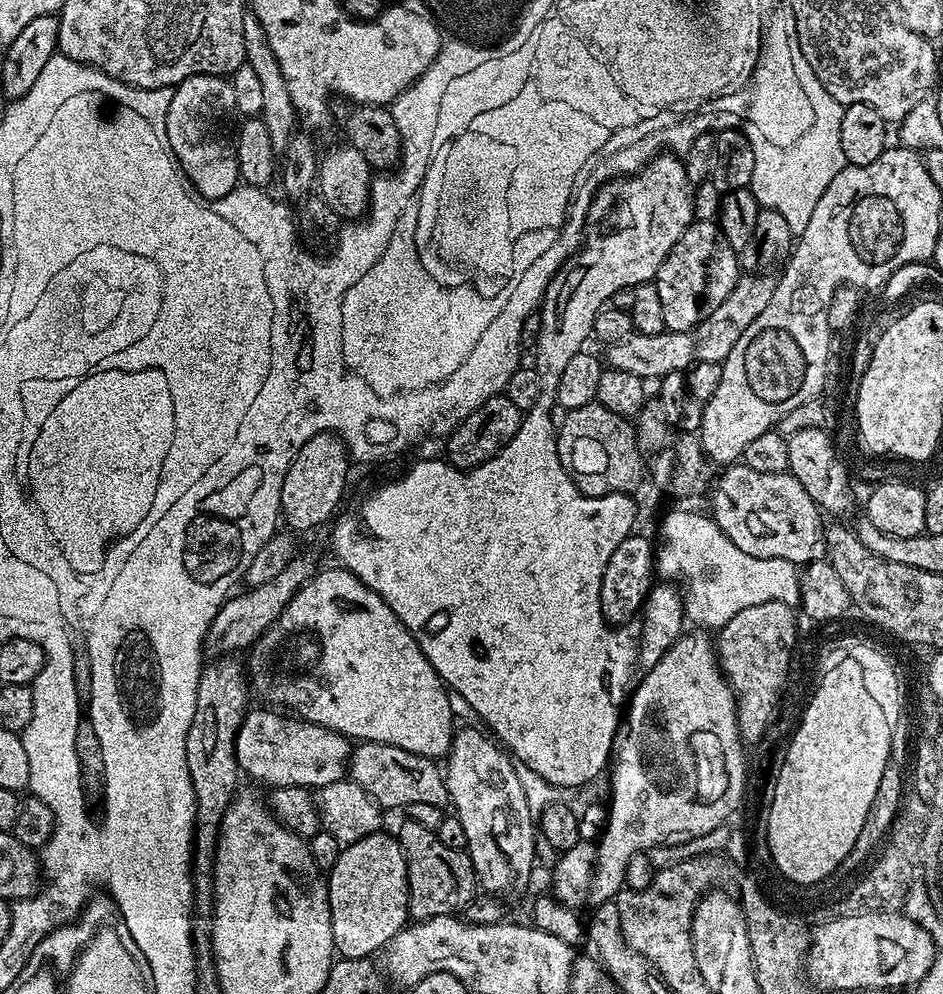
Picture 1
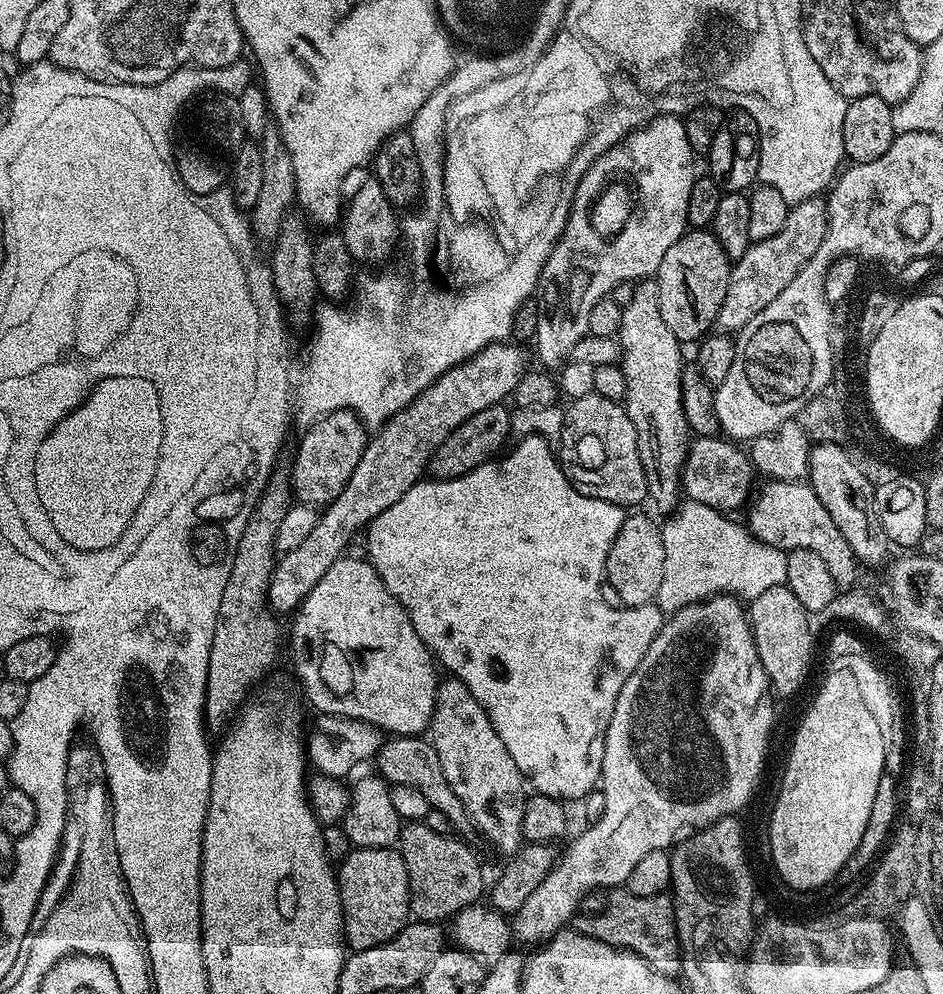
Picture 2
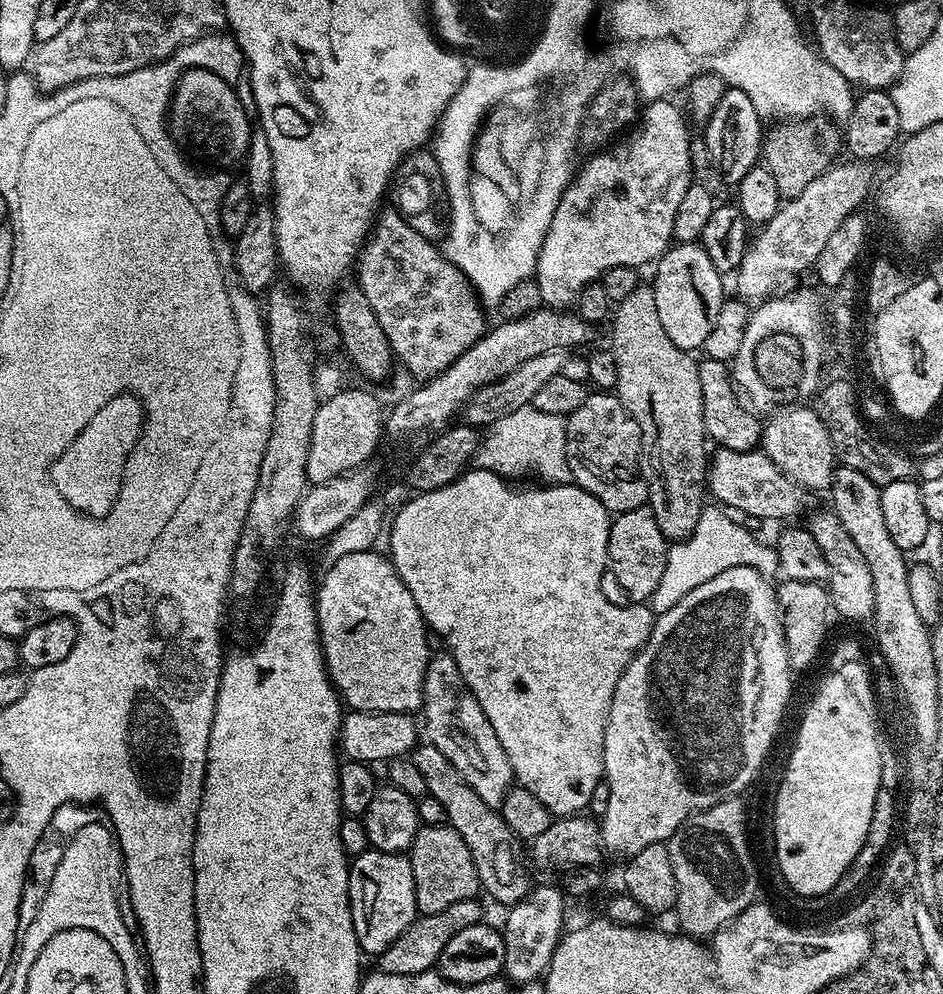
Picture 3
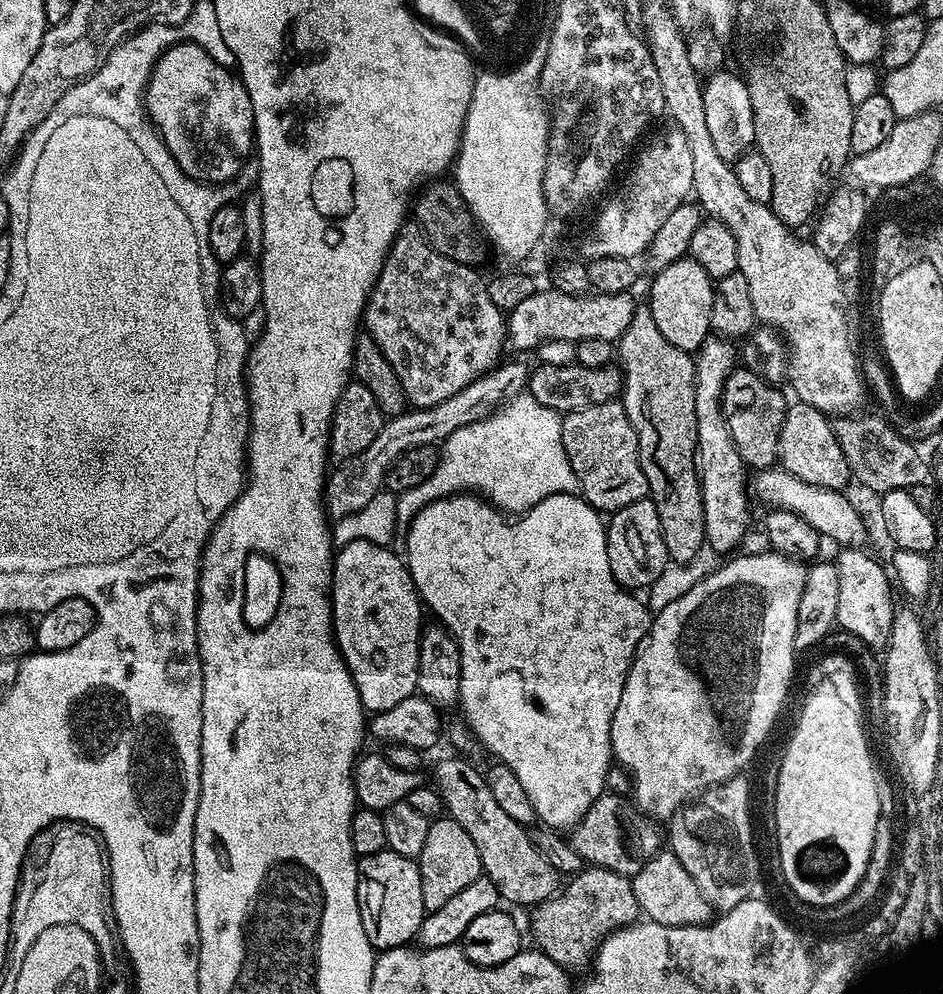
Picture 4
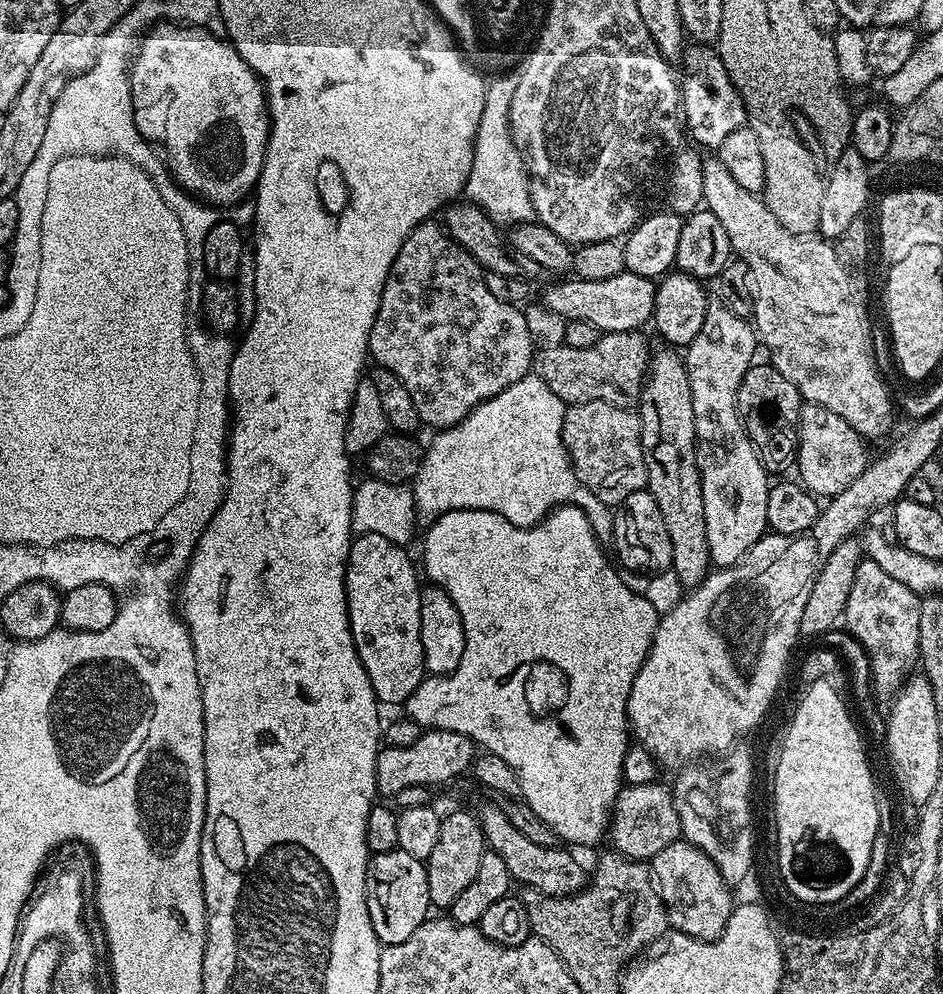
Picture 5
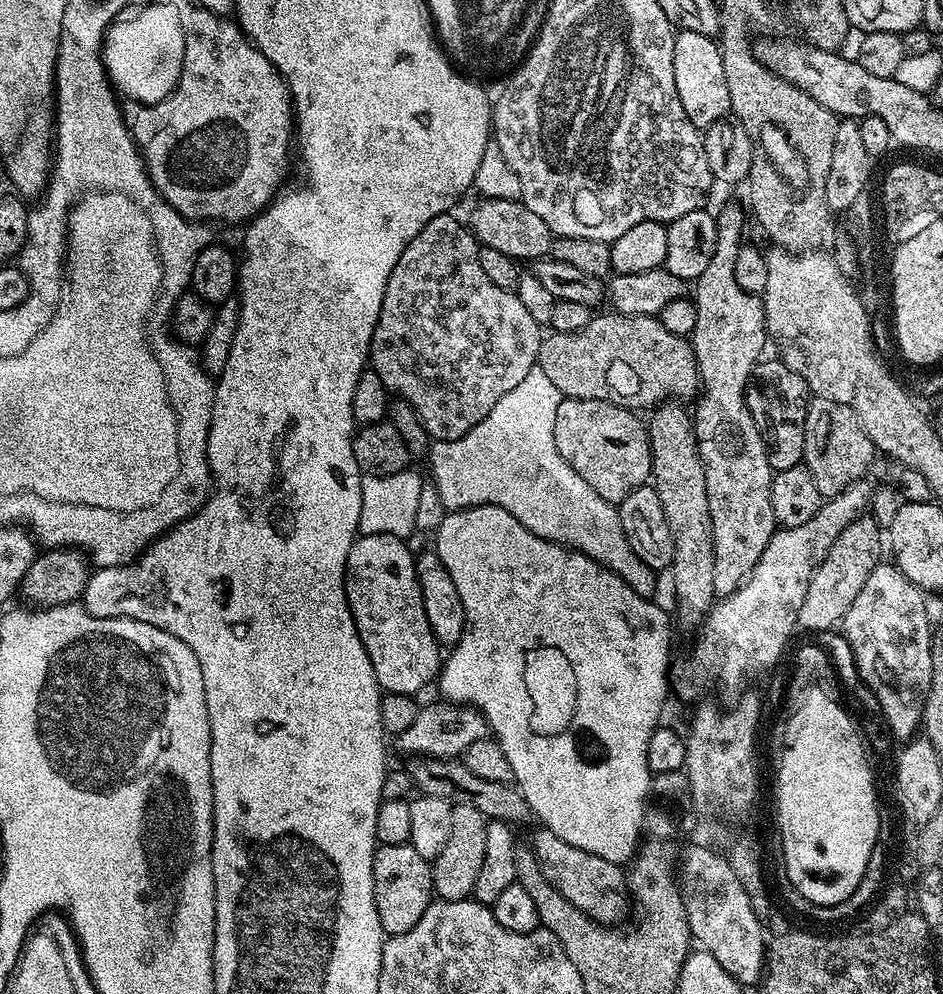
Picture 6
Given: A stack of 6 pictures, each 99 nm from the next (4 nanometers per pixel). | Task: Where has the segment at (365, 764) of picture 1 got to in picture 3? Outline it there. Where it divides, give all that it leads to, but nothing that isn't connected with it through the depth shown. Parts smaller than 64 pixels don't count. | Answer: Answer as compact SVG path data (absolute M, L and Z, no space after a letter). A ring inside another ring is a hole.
M427 742L417 743L410 753L413 766L426 778L428 795L438 798L446 810L448 824L458 834L462 834L462 842L466 842L466 850L470 850L470 858L474 858L474 866L478 870L481 889L489 892L498 903L503 906L511 906L526 898L534 881L528 877L524 869L524 860L520 857L521 841L506 826L497 809L486 806L474 790L460 779L458 770L450 766L446 758L442 758L441 752L434 745Z

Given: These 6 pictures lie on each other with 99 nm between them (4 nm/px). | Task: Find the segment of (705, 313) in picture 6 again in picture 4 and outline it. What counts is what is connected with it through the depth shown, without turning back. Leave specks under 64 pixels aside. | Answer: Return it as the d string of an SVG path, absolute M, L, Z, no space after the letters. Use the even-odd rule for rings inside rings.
M712 334L712 335L709 335L709 337L708 337L708 339L707 339L707 340L705 340L705 341L704 341L704 345L702 345L702 347L700 347L700 351L699 351L699 352L697 352L697 353L695 353L695 356L694 356L694 359L695 359L695 362L696 362L696 377L695 377L695 378L694 378L694 414L695 414L695 415L696 415L696 472L697 472L697 474L698 474L698 475L700 475L700 489L701 489L701 490L702 490L702 502L703 502L703 503L704 503L704 521L705 521L705 522L706 522L706 530L705 530L705 531L704 531L704 534L705 534L705 537L706 537L706 540L707 540L707 543L708 543L708 544L709 544L709 547L710 547L710 548L712 548L712 550L713 550L713 551L714 551L714 552L716 552L716 553L718 553L718 554L723 554L723 552L728 552L728 551L729 551L729 552L728 552L728 553L731 553L731 552L732 552L732 551L733 551L733 550L736 550L736 549L732 549L732 550L731 550L731 548L736 548L736 547L738 547L738 546L739 546L739 544L740 544L740 539L742 539L742 538L743 538L743 536L744 536L744 535L746 535L746 534L747 534L747 532L748 532L748 519L750 519L750 518L751 518L751 516L752 516L752 512L751 512L751 510L750 510L750 509L748 509L748 496L749 496L749 500L750 500L750 476L749 476L749 473L748 473L748 472L747 472L747 471L746 471L746 465L745 465L745 462L744 462L744 459L742 459L742 457L741 457L741 456L740 456L740 455L739 455L739 454L738 454L738 446L736 446L736 445L735 445L735 444L734 444L734 438L733 438L733 437L732 437L732 435L731 435L731 434L730 434L730 430L729 430L729 429L728 429L728 426L727 426L727 424L726 424L726 418L725 418L725 417L724 417L724 410L723 410L723 407L722 407L722 405L723 405L723 402L724 402L724 383L725 383L725 382L726 382L726 378L727 378L727 377L728 377L728 376L729 376L729 375L730 375L730 374L731 374L731 372L732 372L732 369L733 369L733 368L735 368L735 367L737 367L737 364L738 364L738 352L737 352L737 356L736 356L736 352L735 352L735 350L734 350L734 349L732 349L732 348L731 348L731 346L730 346L730 345L728 345L728 344L727 344L727 343L728 343L728 344L731 344L731 343L729 343L729 341L728 341L728 340L727 340L727 339L724 339L724 338L721 338L721 337L720 337L720 336L719 336L719 335L716 335L716 334Z

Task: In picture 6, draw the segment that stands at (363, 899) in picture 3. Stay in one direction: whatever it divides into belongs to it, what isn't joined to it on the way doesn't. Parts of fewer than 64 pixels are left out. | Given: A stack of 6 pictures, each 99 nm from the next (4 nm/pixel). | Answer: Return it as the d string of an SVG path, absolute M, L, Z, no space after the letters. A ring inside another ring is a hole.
M411 842L390 846L380 844L374 858L374 902L378 906L378 922L388 936L406 934L434 899L432 886L432 865Z

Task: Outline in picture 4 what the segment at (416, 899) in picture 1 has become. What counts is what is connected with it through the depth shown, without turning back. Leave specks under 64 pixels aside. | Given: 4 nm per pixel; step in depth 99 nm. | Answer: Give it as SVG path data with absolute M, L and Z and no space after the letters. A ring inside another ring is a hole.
M437 818L428 825L426 843L422 845L422 854L418 857L420 877L422 878L422 902L425 913L439 910L445 902L450 902L454 894L466 890L470 882L482 875L478 850L470 839L470 834L458 826L451 818Z

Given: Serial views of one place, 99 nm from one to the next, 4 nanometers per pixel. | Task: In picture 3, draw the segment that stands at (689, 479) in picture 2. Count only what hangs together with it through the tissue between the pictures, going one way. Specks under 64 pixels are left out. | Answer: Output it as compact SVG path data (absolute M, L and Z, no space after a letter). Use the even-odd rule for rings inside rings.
M716 448L713 453L708 461L706 488L711 499L713 496L717 500L713 500L717 505L733 513L745 512L756 520L784 520L803 510L806 490L801 484L796 484L789 476L782 474L782 470L778 470L778 466L770 462L763 450L739 452Z

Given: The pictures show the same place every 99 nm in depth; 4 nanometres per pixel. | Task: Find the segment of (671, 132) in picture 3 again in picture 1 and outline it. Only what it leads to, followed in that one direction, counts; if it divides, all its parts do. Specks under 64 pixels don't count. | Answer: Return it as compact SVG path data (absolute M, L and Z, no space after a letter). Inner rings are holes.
M659 154L643 168L629 175L615 177L598 188L590 202L588 216L584 219L580 248L554 274L538 309L541 332L534 349L534 367L540 377L555 378L562 374L562 370L566 370L570 358L574 358L574 354L578 354L587 345L584 343L590 340L598 310L609 303L616 290L655 281L674 242L678 242L678 238L682 238L685 230L694 223L693 191L693 185L686 178L683 159L675 154Z

